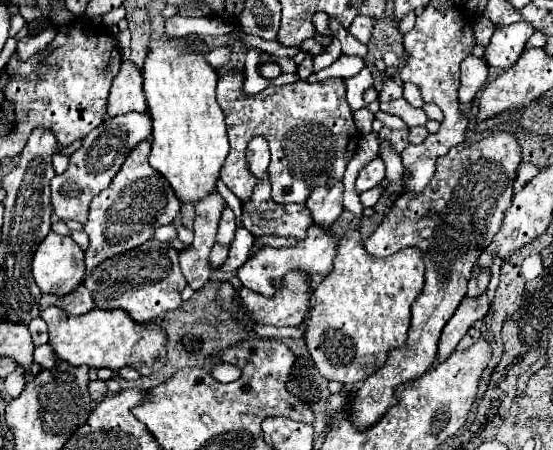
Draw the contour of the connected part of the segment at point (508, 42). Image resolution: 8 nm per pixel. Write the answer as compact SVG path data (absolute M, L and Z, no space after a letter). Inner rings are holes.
M527 22L499 26L485 50L485 62L499 70L511 68L525 50L525 44L533 32L533 26Z

